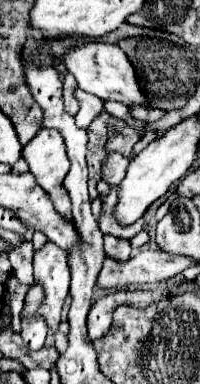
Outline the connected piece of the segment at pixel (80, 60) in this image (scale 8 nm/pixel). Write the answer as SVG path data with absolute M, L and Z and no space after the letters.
M107 42L79 44L79 46L65 50L63 60L65 60L67 70L75 76L81 90L95 94L97 98L103 98L103 100L123 102L127 106L143 104L143 94L139 92L135 68L131 66L129 58L125 56L125 52L117 44L107 44Z

